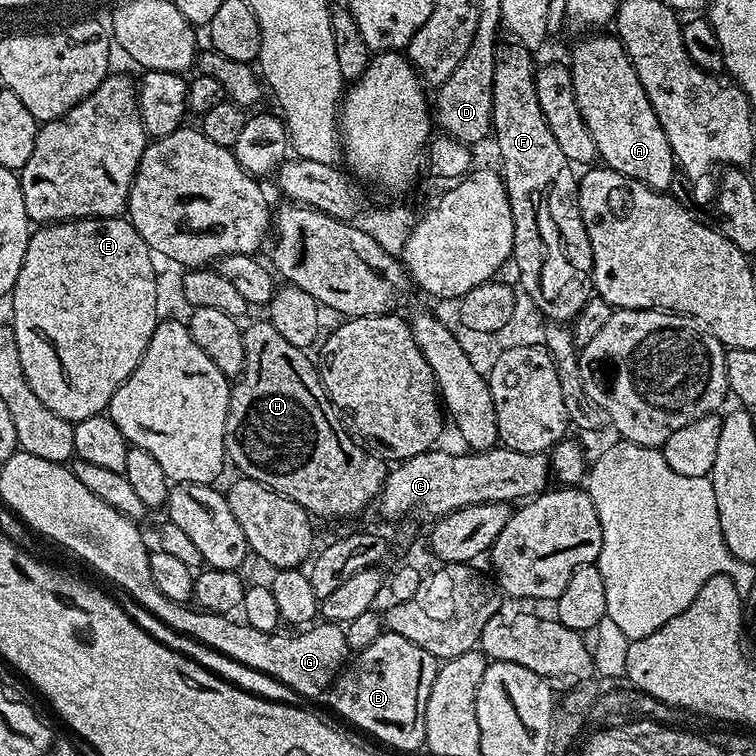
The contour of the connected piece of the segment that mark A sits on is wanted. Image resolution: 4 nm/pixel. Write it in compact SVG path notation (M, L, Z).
M588 34L572 48L573 92L578 110L596 143L596 155L607 167L642 182L647 188L668 190L678 165L672 158L666 134L638 82L628 51L615 35Z

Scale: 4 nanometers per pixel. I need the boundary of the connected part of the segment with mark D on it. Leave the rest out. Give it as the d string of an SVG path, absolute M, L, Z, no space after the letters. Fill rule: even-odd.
M481 11L478 18L478 30L474 34L474 38L470 42L470 50L466 50L466 54L462 58L462 62L458 62L458 66L454 66L454 74L450 74L450 78L446 78L444 84L439 85L440 92L434 96L434 120L437 125L442 127L443 135L451 136L457 142L467 146L481 142L492 132L492 87L494 86L494 62L495 50L498 45L497 30L501 27L501 18L499 11Z

